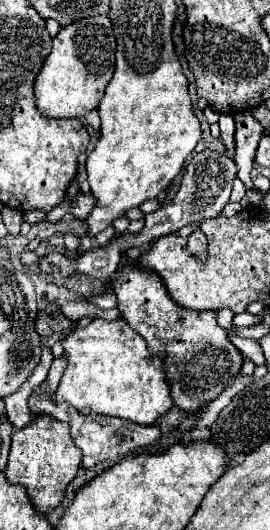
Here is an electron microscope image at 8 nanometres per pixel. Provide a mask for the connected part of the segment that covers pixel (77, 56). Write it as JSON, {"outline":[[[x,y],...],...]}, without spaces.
{"outline":[[[88,17],[60,29],[54,37],[52,53],[48,55],[42,71],[34,83],[36,105],[48,117],[76,117],[82,119],[88,111],[96,109],[104,97],[104,89],[114,73],[116,39],[108,17]]]}

